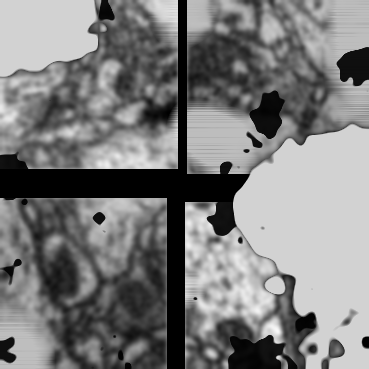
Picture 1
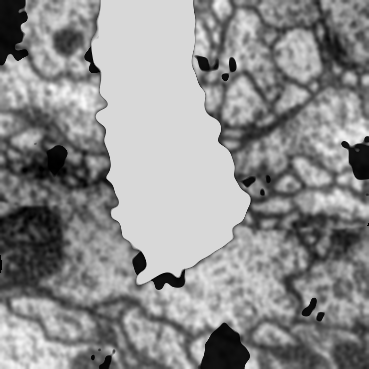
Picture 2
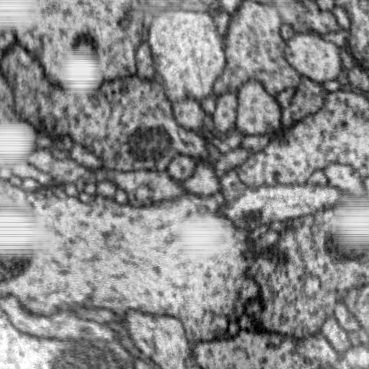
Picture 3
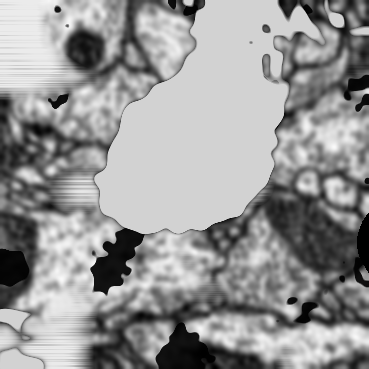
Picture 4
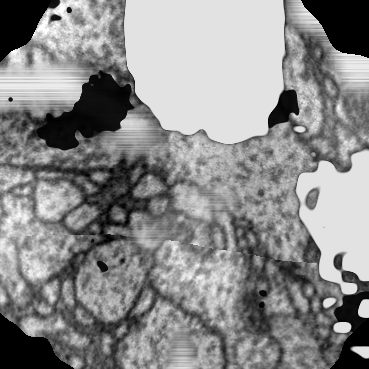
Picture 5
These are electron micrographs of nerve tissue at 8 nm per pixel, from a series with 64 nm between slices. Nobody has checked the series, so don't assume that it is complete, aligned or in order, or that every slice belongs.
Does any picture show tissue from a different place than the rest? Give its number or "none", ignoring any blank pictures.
1

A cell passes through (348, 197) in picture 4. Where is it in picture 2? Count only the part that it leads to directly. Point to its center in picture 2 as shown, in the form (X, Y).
(305, 168)

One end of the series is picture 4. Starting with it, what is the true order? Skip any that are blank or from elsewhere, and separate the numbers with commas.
4, 3, 5, 2

